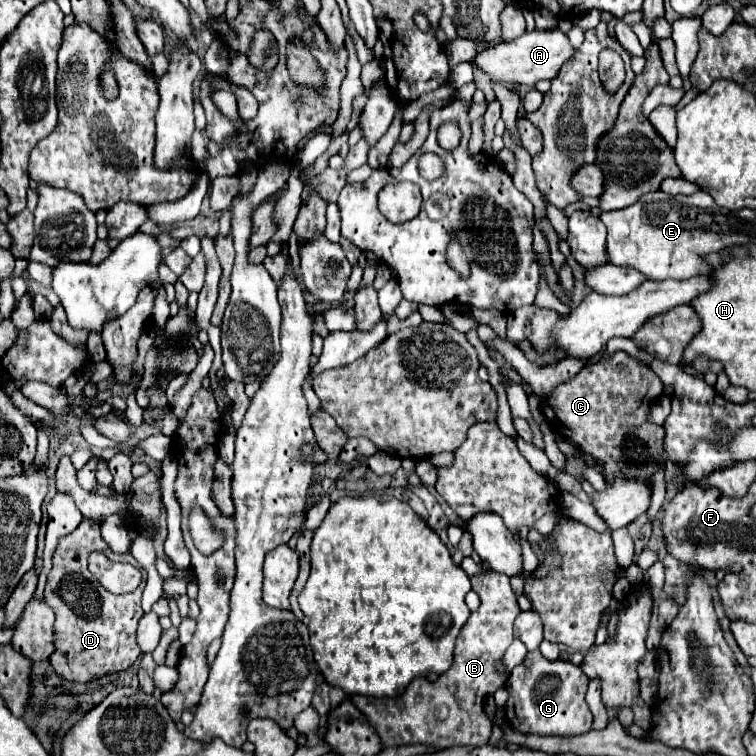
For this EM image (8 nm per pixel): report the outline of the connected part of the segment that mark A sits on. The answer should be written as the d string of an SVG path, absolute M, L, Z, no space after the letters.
M555 28L547 32L525 32L513 42L499 42L493 44L491 48L485 48L477 54L473 64L489 76L489 80L499 82L499 84L519 84L519 86L529 86L533 88L539 80L551 80L559 68L575 54L575 48L569 44L567 36Z

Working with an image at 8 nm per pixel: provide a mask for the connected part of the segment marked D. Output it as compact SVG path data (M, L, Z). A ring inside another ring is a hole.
M83 518L83 522L65 538L53 556L53 568L47 576L45 602L55 612L55 654L49 658L59 676L71 682L93 682L111 672L121 672L133 666L141 656L137 644L137 622L143 616L141 594L146 586L147 571L132 555L115 555L99 532L99 522ZM102 551L114 562L128 562L143 572L143 584L131 594L113 594L95 580L87 568L87 556Z

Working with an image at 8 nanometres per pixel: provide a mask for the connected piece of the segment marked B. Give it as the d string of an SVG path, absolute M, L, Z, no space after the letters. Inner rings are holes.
M487 570L471 576L471 586L481 598L481 606L473 612L467 624L457 637L453 663L449 672L441 674L433 684L425 678L411 682L405 694L397 698L387 696L363 696L353 694L349 700L367 716L369 724L381 736L381 746L409 746L409 744L429 744L435 750L451 746L483 746L491 738L491 720L483 708L485 694L503 688L509 674L501 672L497 666L503 660L505 650L513 642L513 622L521 612L517 604L517 594L511 588L509 576Z

